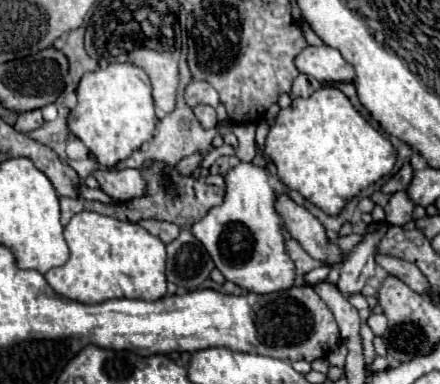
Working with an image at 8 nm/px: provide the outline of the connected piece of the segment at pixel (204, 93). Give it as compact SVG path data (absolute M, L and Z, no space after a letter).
M194 79L188 87L186 87L186 93L184 93L184 99L190 107L196 107L200 103L206 103L206 105L212 105L216 107L220 103L218 99L218 91L208 83L208 81L198 81Z

